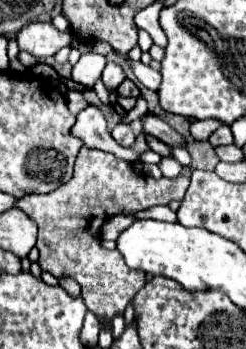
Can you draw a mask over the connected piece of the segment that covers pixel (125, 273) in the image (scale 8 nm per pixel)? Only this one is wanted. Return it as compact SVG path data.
M83 147L77 155L75 173L69 183L61 185L53 193L29 194L19 199L21 205L17 207L39 227L37 249L41 253L41 269L55 277L73 277L81 285L81 297L89 311L93 311L99 321L109 323L115 313L125 311L127 301L145 285L145 273L129 269L123 257L117 257L119 253L107 251L99 245L99 229L105 223L105 215L111 217L117 213L141 211L153 205L167 205L173 199L183 199L191 171L191 167L183 167L183 173L175 179L153 179L135 173L127 161L121 161L111 153Z

